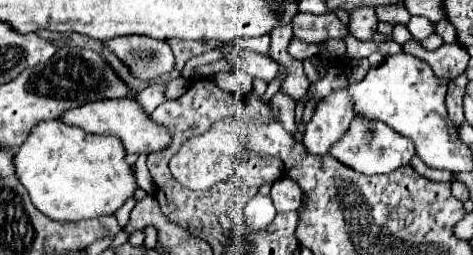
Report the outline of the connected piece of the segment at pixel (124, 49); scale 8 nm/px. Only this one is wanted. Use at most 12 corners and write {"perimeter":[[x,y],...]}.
{"perimeter":[[127,35],[105,45],[141,79],[175,65],[165,41]]}

